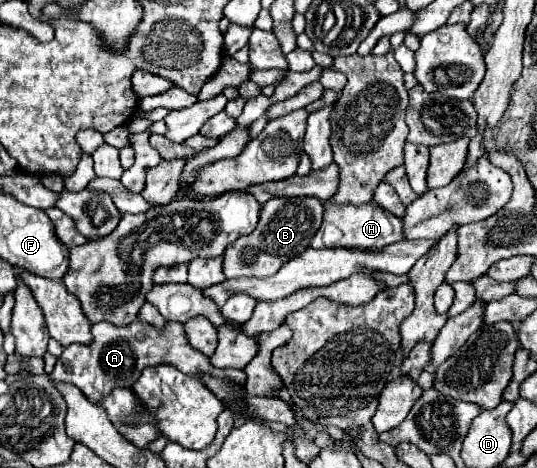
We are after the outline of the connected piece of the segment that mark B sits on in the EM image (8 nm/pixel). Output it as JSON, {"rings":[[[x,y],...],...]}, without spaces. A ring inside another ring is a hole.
{"rings":[[[299,196],[299,198],[275,198],[263,204],[263,214],[259,218],[259,226],[249,234],[235,240],[225,250],[223,272],[227,278],[255,276],[267,278],[273,276],[285,262],[295,258],[299,252],[309,248],[311,238],[319,230],[323,222],[323,200],[315,196]]]}

